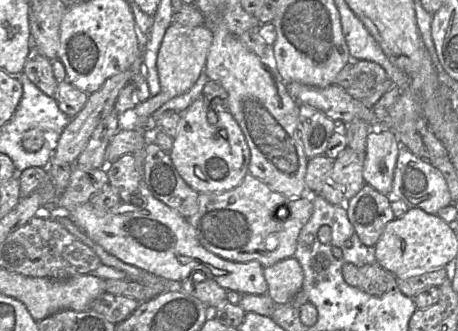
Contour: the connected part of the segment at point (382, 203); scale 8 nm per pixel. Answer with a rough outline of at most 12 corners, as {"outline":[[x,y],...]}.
{"outline":[[368,184],[347,215],[361,242],[375,246],[395,218],[390,197]]}

